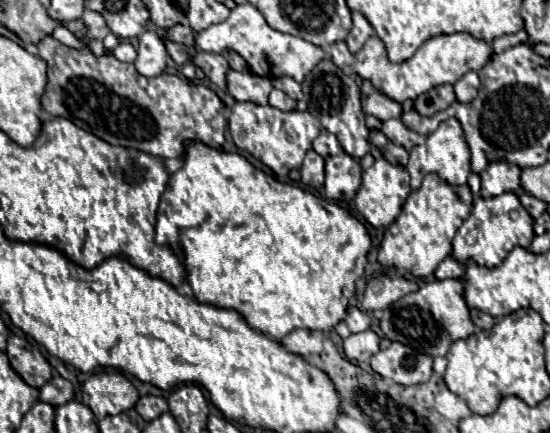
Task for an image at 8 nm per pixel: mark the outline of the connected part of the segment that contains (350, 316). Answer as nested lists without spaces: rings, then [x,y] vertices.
[[[348,306],[346,318],[340,322],[340,326],[336,326],[336,332],[346,330],[348,334],[354,334],[354,332],[362,332],[368,328],[370,328],[370,316],[356,306]]]

